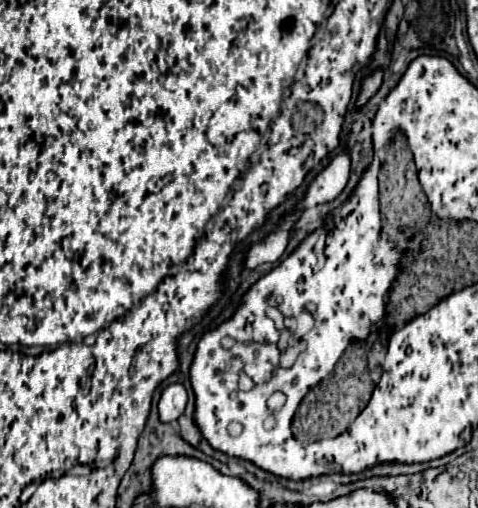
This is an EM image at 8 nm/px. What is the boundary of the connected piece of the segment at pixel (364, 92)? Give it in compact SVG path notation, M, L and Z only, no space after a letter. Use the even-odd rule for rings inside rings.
M376 68L372 74L362 78L358 100L356 100L356 110L360 110L362 106L366 106L370 102L370 98L380 90L382 82L384 82L384 70L382 68Z

